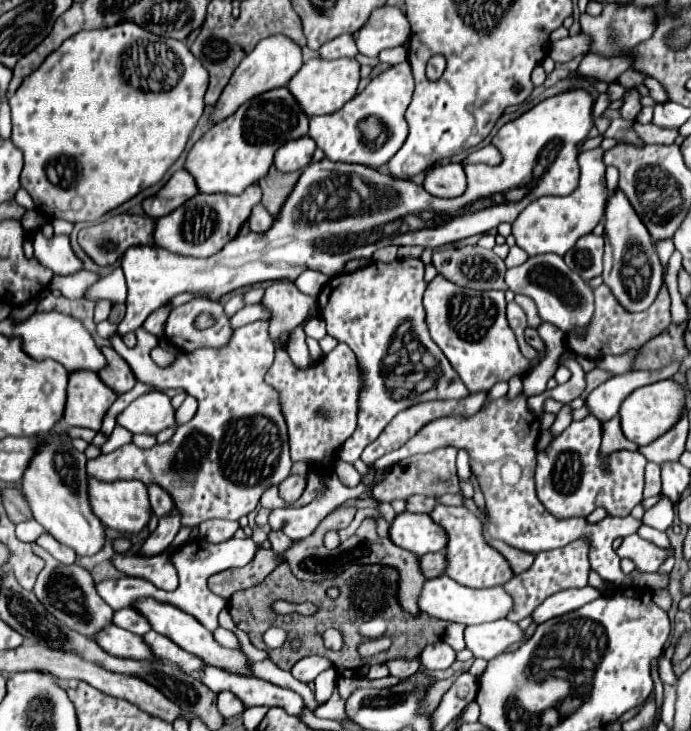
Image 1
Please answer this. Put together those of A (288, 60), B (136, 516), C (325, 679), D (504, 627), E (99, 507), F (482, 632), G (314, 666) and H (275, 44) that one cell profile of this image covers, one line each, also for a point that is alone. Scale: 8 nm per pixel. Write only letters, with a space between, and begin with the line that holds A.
A H
B E
C
D F
G

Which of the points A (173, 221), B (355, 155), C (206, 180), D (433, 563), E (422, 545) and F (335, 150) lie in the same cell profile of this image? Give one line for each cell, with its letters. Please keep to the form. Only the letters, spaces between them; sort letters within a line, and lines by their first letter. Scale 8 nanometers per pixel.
A
B F
C
D
E

